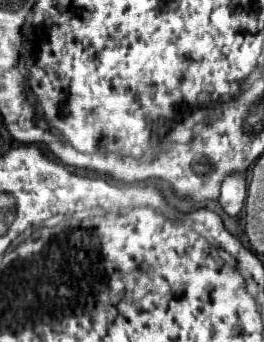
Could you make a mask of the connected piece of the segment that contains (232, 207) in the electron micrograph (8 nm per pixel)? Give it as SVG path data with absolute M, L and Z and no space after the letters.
M241 173L227 175L223 179L221 195L219 195L219 203L225 209L225 213L237 215L243 209L245 197L247 197L247 181L245 181L245 175L241 175Z

